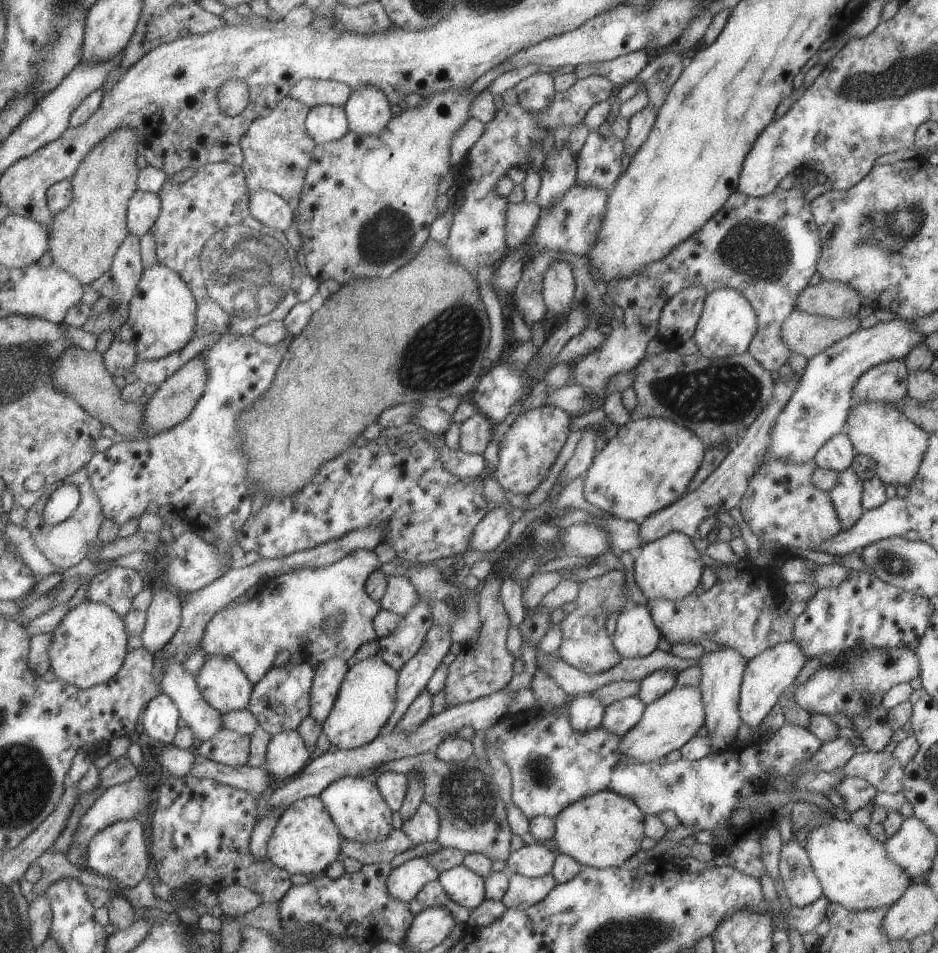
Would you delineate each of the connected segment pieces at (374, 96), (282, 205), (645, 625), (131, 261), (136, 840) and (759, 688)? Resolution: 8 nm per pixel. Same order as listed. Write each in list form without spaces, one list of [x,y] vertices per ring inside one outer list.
[[[373,85],[354,88],[342,106],[348,130],[358,135],[376,135],[392,117],[390,105],[386,94]]]
[[[267,189],[248,192],[248,211],[252,217],[272,229],[283,232],[294,218],[286,200]]]
[[[636,604],[620,610],[611,642],[620,657],[644,657],[657,648],[660,635],[648,607]]]
[[[130,234],[117,251],[111,270],[92,282],[86,290],[95,290],[101,296],[107,296],[112,306],[127,306],[143,280],[144,271],[141,237]]]
[[[122,820],[108,826],[95,836],[88,851],[89,856],[85,860],[86,868],[90,872],[109,877],[128,891],[145,880],[147,868],[151,864],[149,850],[147,850],[147,836],[145,836],[144,823],[141,823],[141,820]]]
[[[785,641],[765,649],[757,656],[748,660],[742,674],[740,691],[738,694],[738,715],[740,722],[754,730],[761,725],[761,721],[769,709],[777,702],[777,698],[787,688],[792,688],[794,678],[800,674],[801,667],[807,660],[802,650],[792,641]]]

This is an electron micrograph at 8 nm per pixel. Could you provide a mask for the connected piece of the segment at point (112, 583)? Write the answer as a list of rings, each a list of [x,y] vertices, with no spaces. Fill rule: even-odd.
[[[113,566],[92,578],[85,600],[109,605],[124,617],[135,596],[147,587],[148,578],[144,574],[131,568]]]

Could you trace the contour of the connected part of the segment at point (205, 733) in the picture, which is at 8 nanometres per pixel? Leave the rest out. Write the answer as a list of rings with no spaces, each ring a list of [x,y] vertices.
[[[162,658],[161,692],[179,709],[180,717],[191,729],[194,738],[203,742],[222,728],[220,712],[203,700],[196,680],[180,662]]]

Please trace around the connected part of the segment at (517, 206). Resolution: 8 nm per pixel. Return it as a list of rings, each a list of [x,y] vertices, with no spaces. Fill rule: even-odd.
[[[509,203],[505,207],[505,244],[509,250],[516,249],[535,228],[540,208],[533,203]]]

